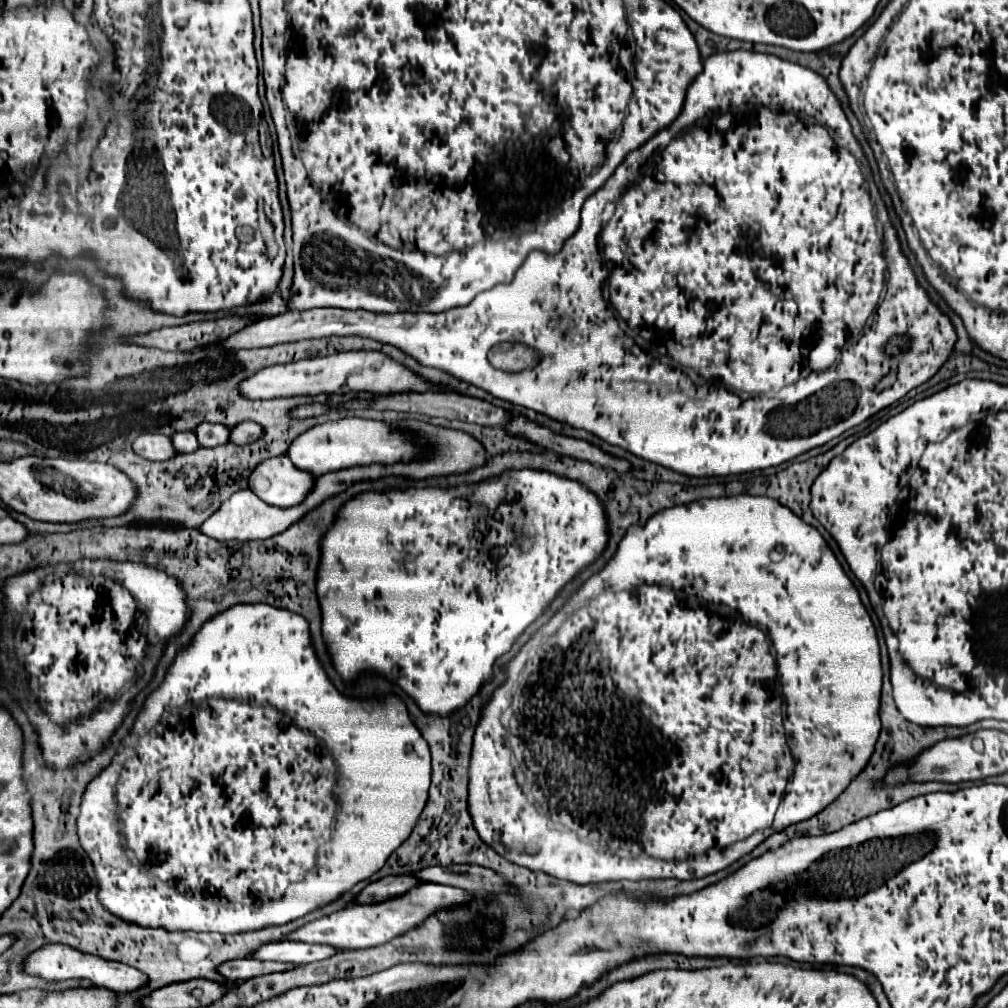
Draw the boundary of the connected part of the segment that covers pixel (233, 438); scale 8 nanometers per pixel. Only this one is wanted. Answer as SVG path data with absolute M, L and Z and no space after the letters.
M240 422L232 428L230 434L230 442L234 444L250 444L254 440L258 440L264 434L264 428L256 422Z

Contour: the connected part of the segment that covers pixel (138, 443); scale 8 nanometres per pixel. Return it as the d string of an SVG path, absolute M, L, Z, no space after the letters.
M142 434L134 440L134 452L148 460L170 460L176 456L176 448L168 436L162 434Z

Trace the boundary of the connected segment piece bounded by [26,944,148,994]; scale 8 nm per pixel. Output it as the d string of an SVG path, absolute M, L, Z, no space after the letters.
M48 944L40 950L36 950L34 954L30 954L26 958L26 972L32 976L40 976L48 982L60 982L60 980L68 980L68 978L76 978L76 980L90 980L94 986L98 988L108 988L112 992L134 992L140 990L148 984L148 976L144 976L144 972L140 972L138 968L132 968L128 964L122 962L114 962L114 960L104 960L100 956L88 956L82 954L70 946L64 944Z

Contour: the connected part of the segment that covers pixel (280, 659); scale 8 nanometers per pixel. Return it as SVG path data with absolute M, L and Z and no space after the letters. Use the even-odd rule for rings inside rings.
M236 604L236 608L228 608L228 612L220 612L220 616L212 616L212 620L204 622L204 624L200 626L200 630L194 634L194 638L190 640L190 644L182 646L182 648L176 652L174 662L170 664L170 668L168 668L168 672L166 672L162 684L160 684L154 692L150 692L150 694L146 696L144 706L142 706L142 710L138 712L136 718L133 729L124 740L123 751L120 752L118 756L114 756L112 762L110 762L110 766L106 766L92 782L88 782L88 788L84 790L84 796L82 796L82 802L80 802L80 816L76 818L76 828L78 828L80 846L84 848L84 852L88 854L88 858L92 858L92 864L94 864L96 884L98 884L98 900L100 900L100 904L102 904L108 912L112 912L112 916L116 916L116 918L120 918L120 920L124 920L124 922L128 922L128 924L140 924L142 928L164 928L166 932L192 930L192 932L240 934L240 932L256 932L256 930L262 930L262 928L266 928L266 926L282 926L282 924L288 924L288 922L292 922L292 920L296 920L296 918L302 918L302 916L306 916L308 912L314 912L314 910L318 910L318 908L322 908L322 906L326 906L326 904L330 904L330 902L334 902L334 900L338 900L342 894L350 892L350 890L354 888L354 884L358 884L358 882L362 882L362 880L368 880L374 872L378 872L378 870L386 864L388 856L390 856L404 840L408 840L408 836L412 834L412 828L416 826L416 822L418 822L418 818L420 818L420 812L424 810L424 804L426 804L426 800L428 800L428 788L430 788L430 778L432 778L428 742L422 738L420 730L418 730L416 724L410 720L408 708L406 708L406 704L402 702L402 698L396 696L396 694L388 694L386 698L368 698L368 700L360 700L360 698L350 698L350 696L340 694L340 692L336 690L336 686L332 684L332 680L328 678L326 670L322 668L318 656L316 656L316 650L314 650L314 646L312 646L310 628L308 628L308 622L304 620L304 616L300 616L300 614L296 614L296 612L282 610L282 608L272 608L272 606L266 606L266 604ZM302 728L304 728L304 730L310 730L314 736L322 738L322 740L326 742L326 746L332 750L334 756L332 756L330 752L320 752L320 750L316 748L316 746L318 746L318 740L316 740L310 732L304 732ZM124 842L126 842L126 848L132 852L134 860L128 860L128 852L124 852ZM144 866L156 866L156 872L150 874L148 868L144 868ZM314 866L316 866L314 882L306 882L306 874L312 872Z

